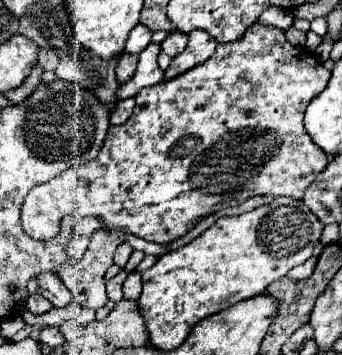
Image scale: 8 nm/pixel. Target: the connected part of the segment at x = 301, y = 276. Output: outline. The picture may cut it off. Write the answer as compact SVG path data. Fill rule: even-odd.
M311 256L311 258L309 258L307 262L303 262L301 266L291 268L287 276L289 276L291 280L305 280L305 278L309 278L309 276L313 274L313 270L315 270L315 262L317 262L317 258Z

